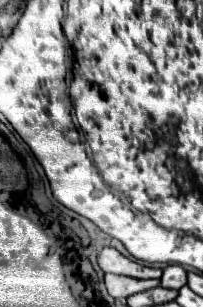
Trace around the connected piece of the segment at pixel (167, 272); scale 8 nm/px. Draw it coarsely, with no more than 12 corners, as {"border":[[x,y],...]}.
{"border":[[180,265],[164,267],[160,285],[180,289],[186,271]]}

